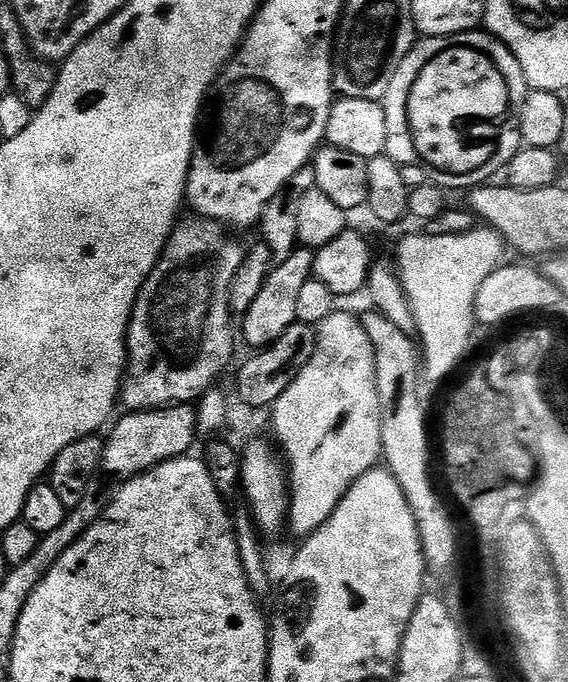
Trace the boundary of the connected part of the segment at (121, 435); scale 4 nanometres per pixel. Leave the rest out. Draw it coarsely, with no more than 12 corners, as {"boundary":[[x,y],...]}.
{"boundary":[[196,408],[132,410],[111,425],[100,468],[127,478],[189,451]]}

